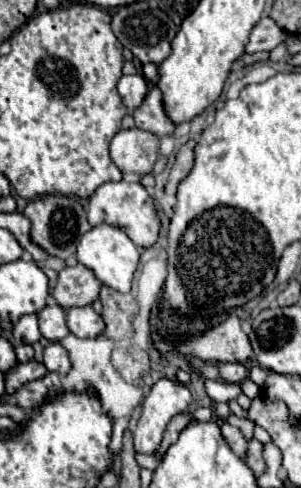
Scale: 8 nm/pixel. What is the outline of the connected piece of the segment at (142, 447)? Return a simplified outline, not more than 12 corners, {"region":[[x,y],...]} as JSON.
{"region":[[162,378],[144,400],[134,448],[154,454],[172,416],[188,410],[186,386]]}

